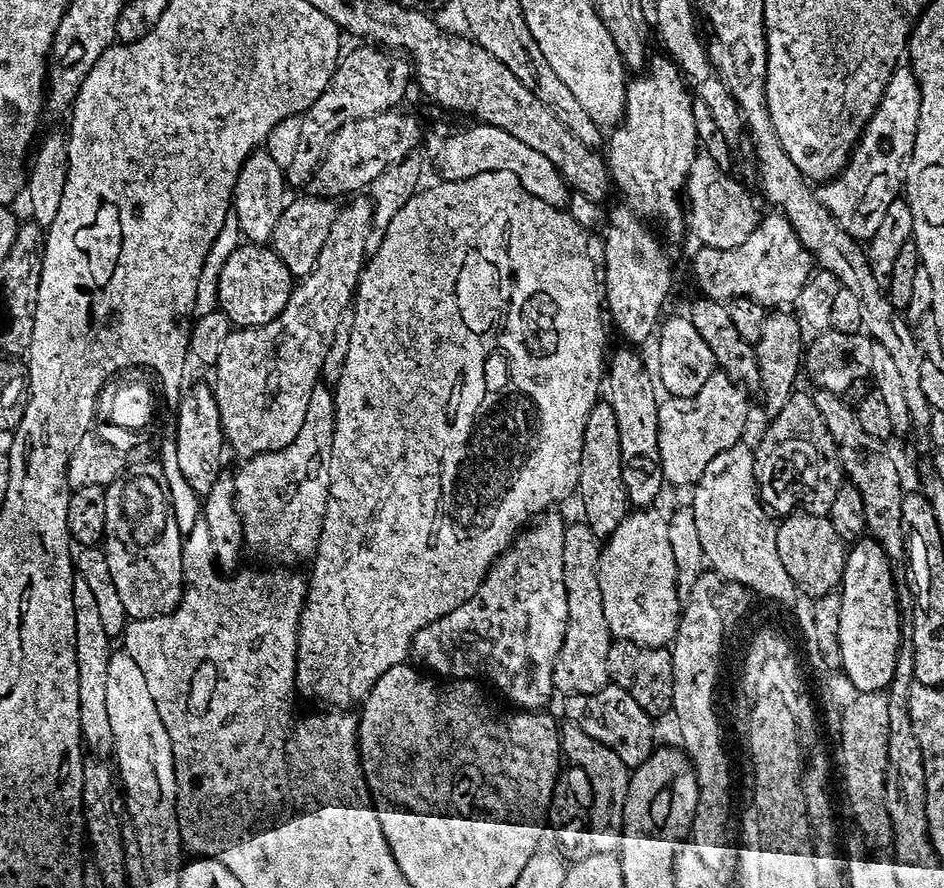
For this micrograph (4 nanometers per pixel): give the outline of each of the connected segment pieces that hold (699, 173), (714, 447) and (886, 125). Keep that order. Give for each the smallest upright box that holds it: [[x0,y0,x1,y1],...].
[[686,155,761,250],[658,371,748,486],[817,65,921,240]]

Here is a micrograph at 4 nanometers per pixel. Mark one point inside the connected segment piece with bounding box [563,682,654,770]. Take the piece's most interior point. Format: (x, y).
(610, 716)

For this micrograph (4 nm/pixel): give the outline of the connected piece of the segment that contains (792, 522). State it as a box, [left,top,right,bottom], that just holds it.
[776,510,846,598]

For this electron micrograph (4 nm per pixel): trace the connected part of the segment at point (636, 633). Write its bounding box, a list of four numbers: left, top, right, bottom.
[598,510,682,648]

